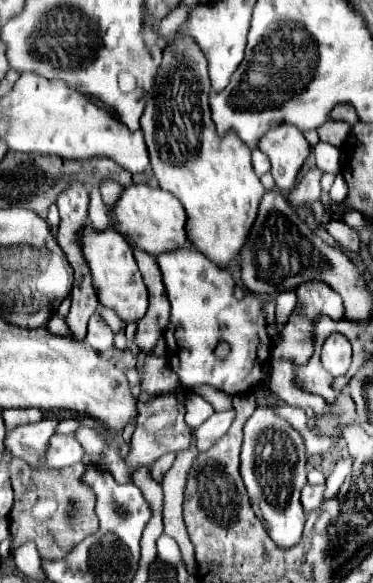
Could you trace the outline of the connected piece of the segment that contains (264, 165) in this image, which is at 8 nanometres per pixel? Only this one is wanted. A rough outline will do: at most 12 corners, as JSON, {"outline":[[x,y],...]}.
{"outline":[[253,149],[253,169],[259,177],[270,171],[270,161]]}

